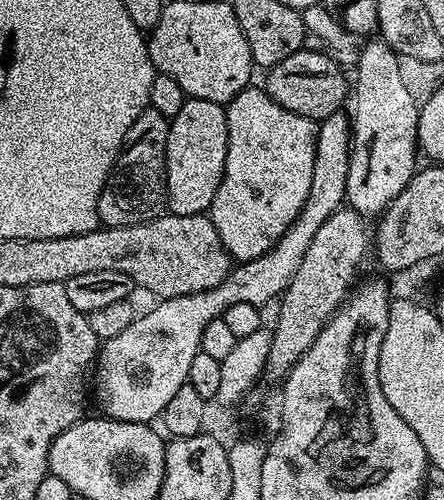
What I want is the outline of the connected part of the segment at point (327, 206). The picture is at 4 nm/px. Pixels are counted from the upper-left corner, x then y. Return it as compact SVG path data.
M341 111L330 115L319 122L315 135L314 171L306 203L275 247L253 261L237 264L226 279L218 283L218 287L210 287L210 291L157 300L149 313L141 312L126 331L99 346L94 377L96 373L96 397L104 408L101 409L103 416L114 421L155 422L166 403L170 403L170 398L178 392L178 387L187 382L190 362L201 352L202 331L206 331L207 324L216 317L223 317L226 307L234 307L234 303L264 307L267 301L275 302L284 294L318 227L322 227L322 223L326 223L335 209L341 208L346 201L346 175L352 158L349 114Z

